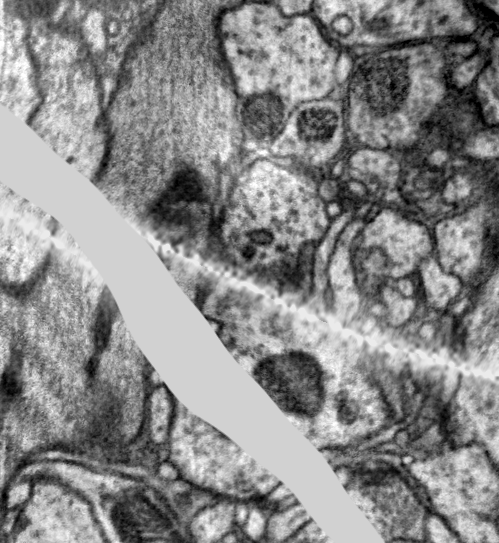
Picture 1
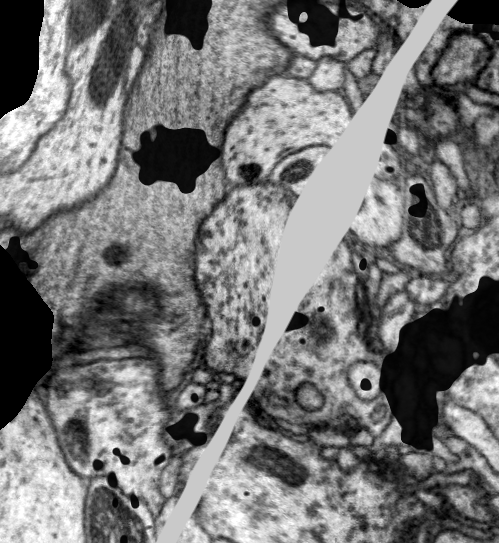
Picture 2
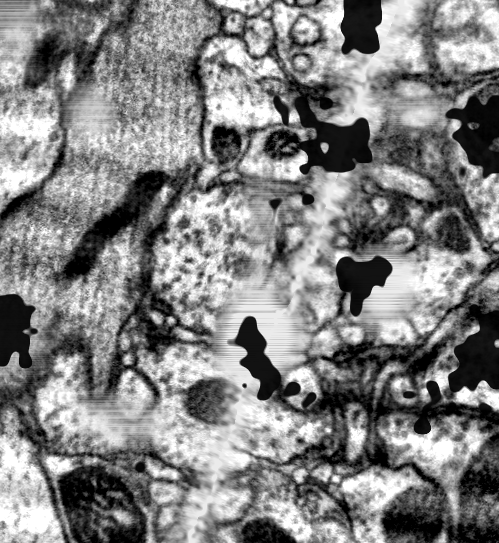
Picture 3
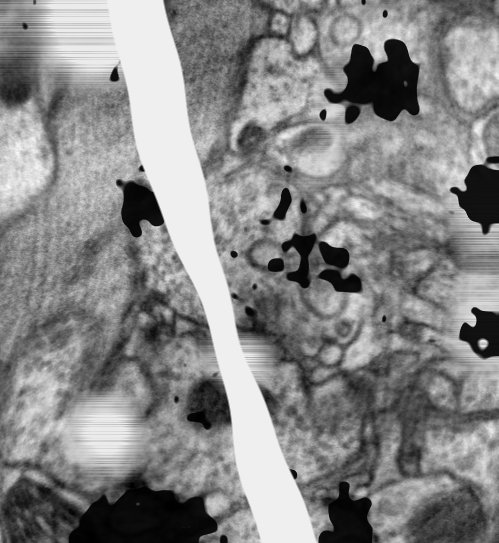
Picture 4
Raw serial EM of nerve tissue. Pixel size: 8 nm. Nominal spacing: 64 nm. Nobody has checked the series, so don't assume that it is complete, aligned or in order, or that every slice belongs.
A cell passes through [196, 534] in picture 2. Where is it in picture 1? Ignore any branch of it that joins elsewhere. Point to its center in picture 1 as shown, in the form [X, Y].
[213, 524]

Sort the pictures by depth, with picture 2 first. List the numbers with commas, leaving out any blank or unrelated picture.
2, 4, 3, 1

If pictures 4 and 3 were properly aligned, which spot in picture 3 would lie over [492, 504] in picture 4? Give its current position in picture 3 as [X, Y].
[455, 496]

